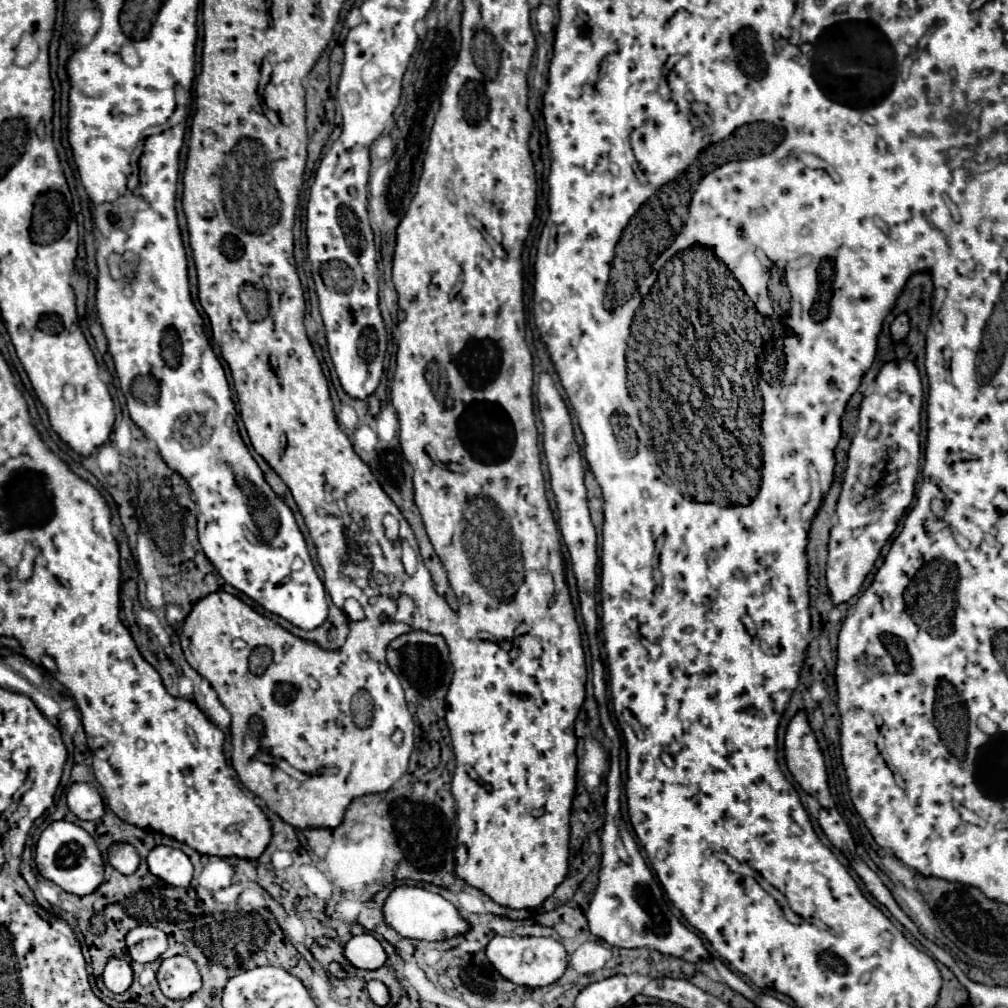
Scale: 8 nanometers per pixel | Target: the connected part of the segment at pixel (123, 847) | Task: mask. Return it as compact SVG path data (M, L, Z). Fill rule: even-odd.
M112 844L108 848L108 862L122 874L132 874L136 872L140 864L140 856L134 846L130 844Z

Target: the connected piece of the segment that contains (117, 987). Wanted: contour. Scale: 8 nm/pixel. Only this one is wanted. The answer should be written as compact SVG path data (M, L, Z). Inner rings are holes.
M112 958L108 964L106 964L106 970L102 974L104 978L104 984L110 992L126 992L134 980L134 972L130 968L130 964L126 960L120 960L120 958Z

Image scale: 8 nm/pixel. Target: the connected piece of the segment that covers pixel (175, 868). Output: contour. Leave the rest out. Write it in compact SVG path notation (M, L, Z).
M156 846L148 854L148 866L154 876L160 876L164 882L180 888L190 884L194 872L190 858L172 846Z

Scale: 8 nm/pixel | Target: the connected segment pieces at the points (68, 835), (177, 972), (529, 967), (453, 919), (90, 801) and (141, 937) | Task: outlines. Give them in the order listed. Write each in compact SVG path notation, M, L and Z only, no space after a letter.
M66 820L52 822L42 832L36 844L36 866L44 878L52 880L62 890L76 896L92 894L104 880L104 862L94 838L84 828Z
M172 956L162 960L158 968L158 982L162 994L172 1000L184 1000L202 986L198 968L188 956Z
M494 936L486 946L486 956L492 966L510 982L520 986L548 986L562 978L568 966L568 952L554 938L510 938L510 936Z
M398 886L388 900L384 902L384 918L388 926L392 926L398 934L404 938L414 938L414 940L446 940L456 934L468 932L468 922L458 914L458 910L444 900L440 894L428 892L418 886Z
M76 782L68 790L68 808L80 820L100 820L104 814L104 804L98 790L90 784Z
M144 924L144 926L136 926L132 932L128 932L126 946L128 946L128 954L132 956L132 960L154 962L156 958L160 958L166 952L168 936L160 928Z

